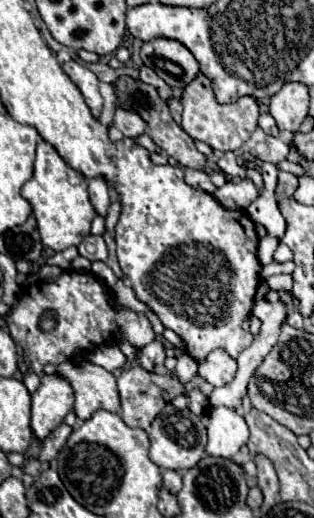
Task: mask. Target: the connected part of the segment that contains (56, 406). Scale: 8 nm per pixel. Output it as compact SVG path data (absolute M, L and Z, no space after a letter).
M44 375L38 391L32 395L30 427L38 441L56 429L74 405L74 391L60 375Z

